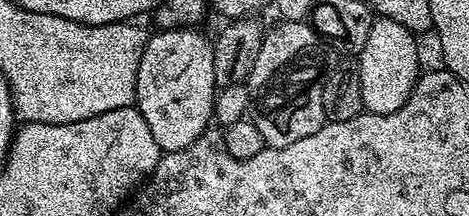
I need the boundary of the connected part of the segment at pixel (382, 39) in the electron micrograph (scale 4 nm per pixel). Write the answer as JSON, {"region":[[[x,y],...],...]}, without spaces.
{"region":[[[382,17],[376,18],[375,24],[369,29],[363,50],[357,55],[364,112],[372,115],[397,113],[397,109],[409,101],[421,74],[419,47],[415,43],[418,43],[416,36],[405,29],[405,25],[397,25],[397,21]]]}

